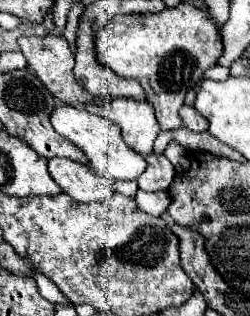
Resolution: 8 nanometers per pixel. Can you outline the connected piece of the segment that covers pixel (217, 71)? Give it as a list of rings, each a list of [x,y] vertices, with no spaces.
[[[210,66],[206,72],[204,72],[204,80],[211,79],[216,81],[223,81],[226,76],[230,76],[230,72],[228,72],[228,68],[222,68],[222,66]]]

